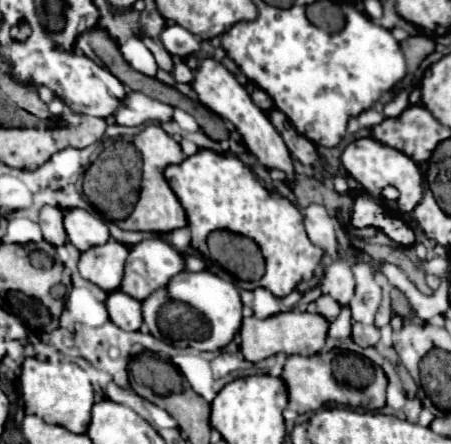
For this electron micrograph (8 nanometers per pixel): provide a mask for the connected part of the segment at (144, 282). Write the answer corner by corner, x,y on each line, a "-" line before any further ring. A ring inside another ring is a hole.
161,238
143,240
129,248
129,256
125,262
125,274
123,274
123,282
119,290
141,302
145,300
145,296
149,296
157,288
163,288
165,284
169,284
169,280
177,276
177,272
181,272
183,268
185,268
183,256
173,246
169,246

